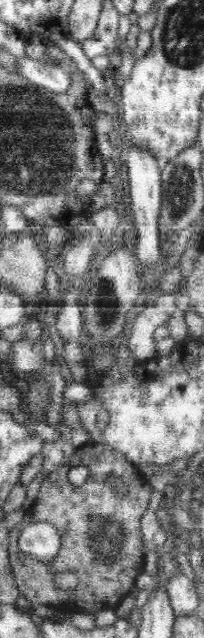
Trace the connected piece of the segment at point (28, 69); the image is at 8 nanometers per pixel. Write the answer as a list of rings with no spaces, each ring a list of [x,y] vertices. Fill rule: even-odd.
[[[17,57],[17,73],[37,87],[63,93],[70,87],[70,75],[64,63],[47,64],[41,58]]]

